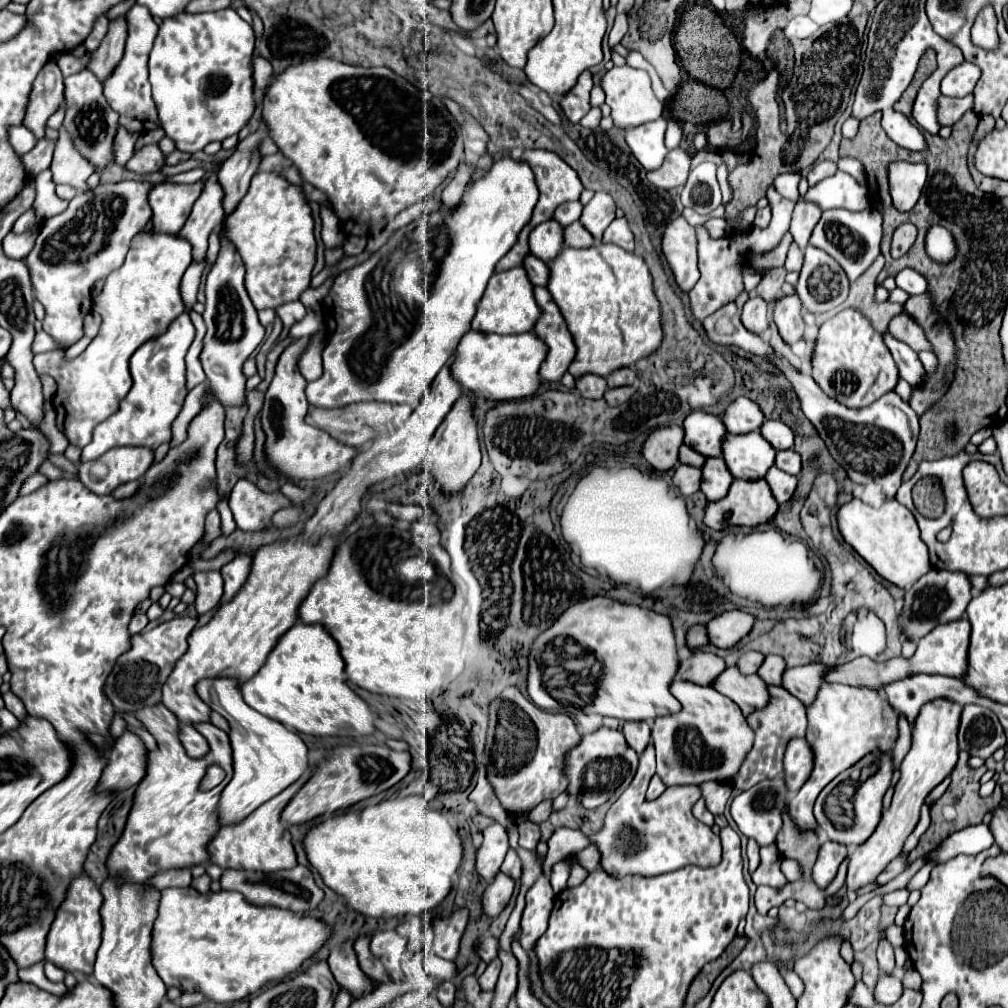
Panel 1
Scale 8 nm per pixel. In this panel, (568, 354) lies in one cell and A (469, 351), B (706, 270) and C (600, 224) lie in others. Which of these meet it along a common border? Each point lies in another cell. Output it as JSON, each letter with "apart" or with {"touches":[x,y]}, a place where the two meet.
{"A":{"touches":[546,355]},"B":"apart","C":"apart"}

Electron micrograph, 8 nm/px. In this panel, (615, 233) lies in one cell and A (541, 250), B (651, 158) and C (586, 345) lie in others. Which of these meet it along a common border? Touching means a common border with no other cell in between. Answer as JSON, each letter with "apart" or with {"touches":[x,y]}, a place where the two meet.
{"A":"apart","B":"apart","C":{"touches":[618,246]}}

